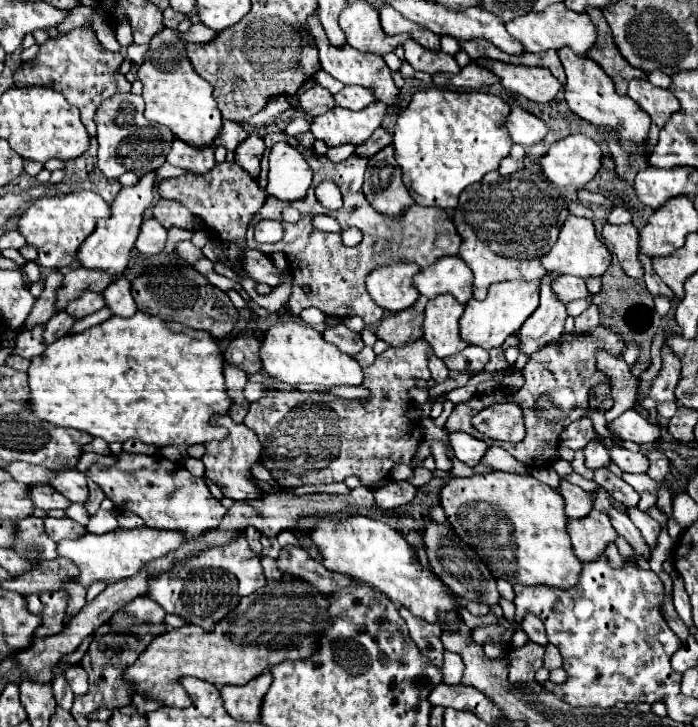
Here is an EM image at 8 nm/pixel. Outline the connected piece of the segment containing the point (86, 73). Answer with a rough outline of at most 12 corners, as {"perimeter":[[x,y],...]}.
{"perimeter":[[86,24],[48,38],[14,86],[52,88],[88,136],[102,100],[130,92],[124,56]]}

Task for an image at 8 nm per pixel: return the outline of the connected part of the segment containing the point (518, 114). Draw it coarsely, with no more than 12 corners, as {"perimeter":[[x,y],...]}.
{"perimeter":[[512,108],[506,128],[520,146],[538,144],[546,124],[522,108]]}

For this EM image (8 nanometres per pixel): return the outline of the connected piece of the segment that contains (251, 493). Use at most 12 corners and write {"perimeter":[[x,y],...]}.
{"perimeter":[[230,416],[224,442],[208,442],[206,476],[232,500],[258,500],[252,464],[262,454],[258,436]]}

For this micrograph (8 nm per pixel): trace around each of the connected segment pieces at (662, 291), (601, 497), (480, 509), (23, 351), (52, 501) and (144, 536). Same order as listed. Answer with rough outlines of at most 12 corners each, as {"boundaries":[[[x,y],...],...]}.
{"boundaries":[[[640,254],[644,282],[652,296],[672,302],[674,292],[654,272],[650,258]],[[596,492],[596,510],[610,516],[616,532],[636,554],[650,560],[650,546],[628,514],[608,502],[606,492]],[[474,474],[442,508],[492,578],[574,588],[564,498]],[[42,328],[20,332],[12,354],[28,358],[40,356],[46,346]],[[32,486],[36,508],[66,510],[70,506],[52,486]],[[158,528],[62,540],[78,584],[118,582],[184,542]]]}

